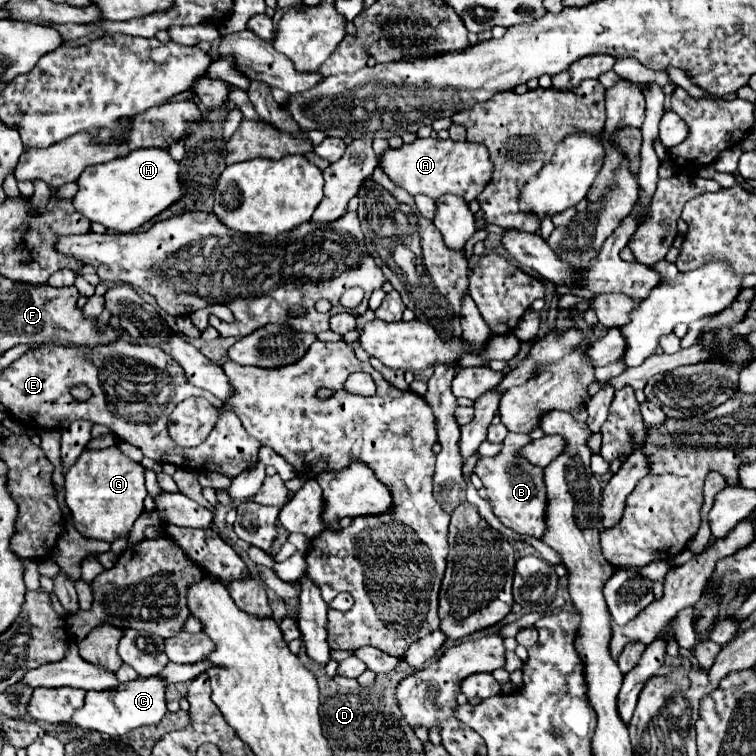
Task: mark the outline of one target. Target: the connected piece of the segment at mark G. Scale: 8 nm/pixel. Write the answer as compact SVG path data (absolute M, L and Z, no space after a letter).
M111 446L105 450L83 450L83 454L77 458L77 462L71 466L71 470L65 474L65 490L67 490L65 500L73 514L73 524L75 524L77 532L83 538L103 540L109 544L131 532L133 522L143 514L143 500L147 498L143 466L139 462L133 462L127 456L123 456L117 446Z

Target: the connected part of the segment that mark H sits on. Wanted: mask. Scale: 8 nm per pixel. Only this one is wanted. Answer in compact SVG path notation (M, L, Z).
M161 148L133 150L123 158L93 164L81 172L77 186L79 190L71 200L75 210L87 220L119 232L135 232L181 196L179 164Z

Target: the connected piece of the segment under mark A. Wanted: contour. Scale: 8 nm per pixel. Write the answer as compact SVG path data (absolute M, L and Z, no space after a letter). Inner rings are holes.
M437 136L417 138L415 142L403 144L401 148L387 148L379 156L379 166L393 180L393 184L407 190L411 196L425 194L433 200L439 200L445 194L455 194L465 202L473 202L477 198L493 172L493 164L481 144L455 142L451 138L441 140Z

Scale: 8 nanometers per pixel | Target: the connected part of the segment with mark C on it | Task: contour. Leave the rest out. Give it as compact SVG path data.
M139 676L129 684L121 684L119 690L99 690L99 692L91 690L85 696L85 708L81 708L81 712L75 712L73 720L69 724L63 724L63 728L83 728L105 732L111 736L121 736L139 726L159 724L161 718L167 714L165 688L167 680L161 676L149 676L149 678Z

